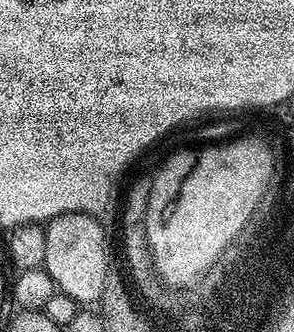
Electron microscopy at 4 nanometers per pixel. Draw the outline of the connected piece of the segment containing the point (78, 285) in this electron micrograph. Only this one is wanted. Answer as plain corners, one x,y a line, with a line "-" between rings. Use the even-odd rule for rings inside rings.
74,212
54,216
45,224
45,258
43,267
58,291
69,294
81,306
100,301
103,280
112,271
111,256
107,253
107,232
89,212

